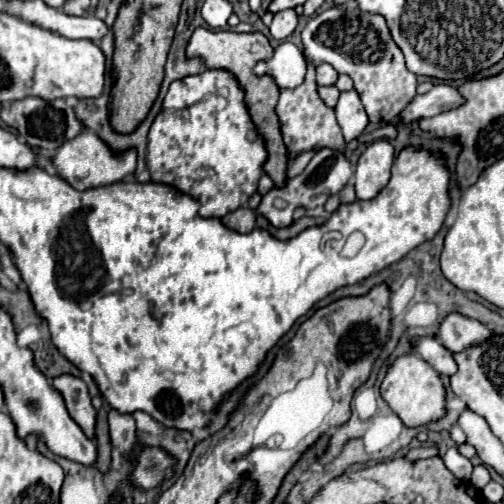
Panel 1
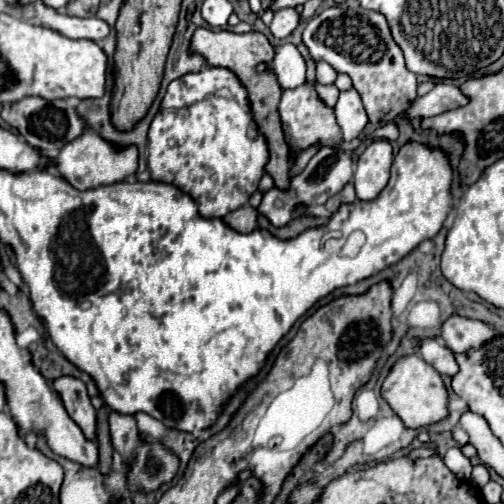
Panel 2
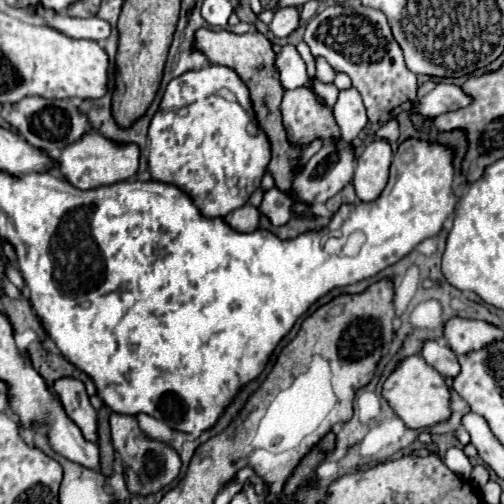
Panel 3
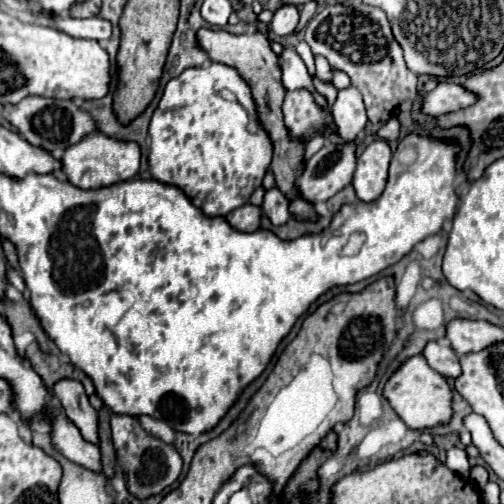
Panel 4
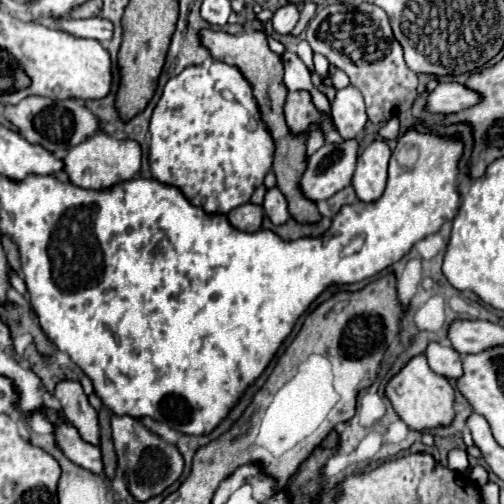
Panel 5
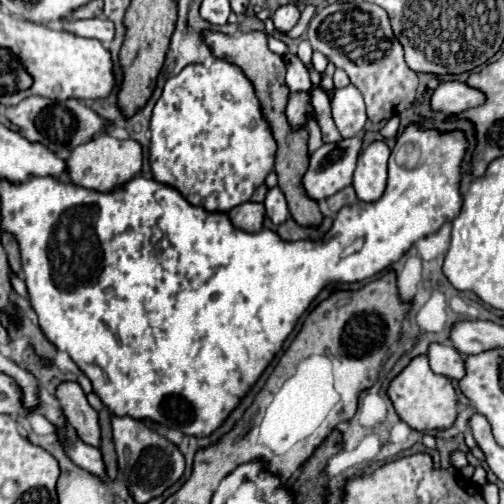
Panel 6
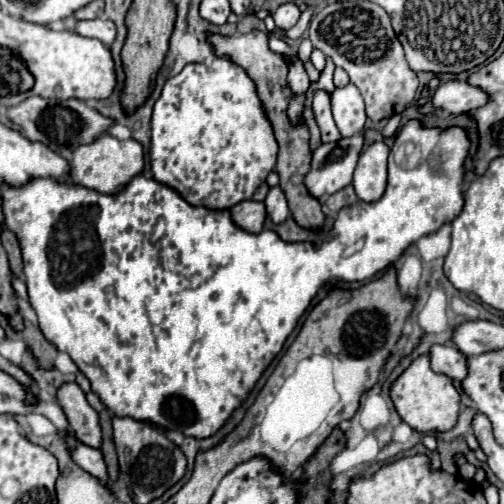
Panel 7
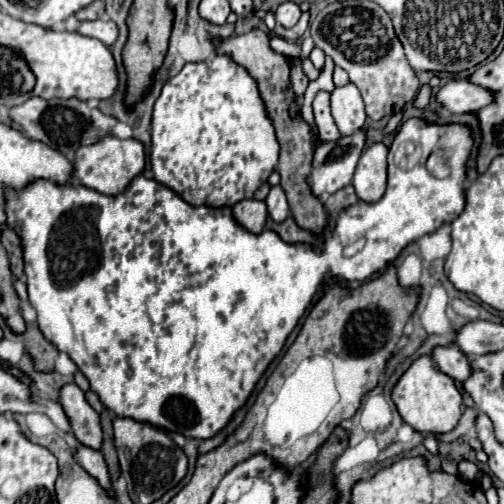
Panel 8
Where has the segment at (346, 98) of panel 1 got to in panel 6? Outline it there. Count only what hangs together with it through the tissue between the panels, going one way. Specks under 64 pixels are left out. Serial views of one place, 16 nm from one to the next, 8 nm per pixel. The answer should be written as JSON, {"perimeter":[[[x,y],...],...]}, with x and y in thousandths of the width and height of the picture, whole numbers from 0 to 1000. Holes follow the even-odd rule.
{"perimeter":[[[702,167],[663,179],[659,234],[663,234],[679,274],[698,274],[722,258],[722,246],[726,246],[722,198]]]}

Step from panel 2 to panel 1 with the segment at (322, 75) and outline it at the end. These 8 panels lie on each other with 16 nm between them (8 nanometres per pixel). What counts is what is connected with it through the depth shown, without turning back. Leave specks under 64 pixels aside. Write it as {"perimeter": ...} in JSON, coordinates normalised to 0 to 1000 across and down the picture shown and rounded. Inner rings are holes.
{"perimeter":[[[637,125],[627,135],[627,159],[631,167],[663,167],[671,155],[671,143],[649,125]]]}

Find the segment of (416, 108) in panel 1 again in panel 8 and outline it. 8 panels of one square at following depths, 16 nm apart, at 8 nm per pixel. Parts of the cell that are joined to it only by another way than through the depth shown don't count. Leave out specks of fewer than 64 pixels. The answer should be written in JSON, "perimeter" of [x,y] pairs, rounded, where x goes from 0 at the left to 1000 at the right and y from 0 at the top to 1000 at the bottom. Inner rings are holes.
{"perimeter":[[[897,159],[873,175],[865,198],[897,222],[921,226],[964,214],[968,206],[976,206],[980,190],[976,183],[968,183],[968,175],[952,175],[933,159]]]}

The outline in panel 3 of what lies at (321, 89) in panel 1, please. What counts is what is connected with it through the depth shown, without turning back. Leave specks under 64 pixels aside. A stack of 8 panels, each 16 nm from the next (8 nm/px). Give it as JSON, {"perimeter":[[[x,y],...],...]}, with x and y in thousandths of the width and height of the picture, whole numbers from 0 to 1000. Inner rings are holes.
{"perimeter":[[[623,155],[623,179],[647,198],[651,210],[659,210],[667,202],[667,190],[671,190],[671,175],[663,167],[639,167],[631,155]]]}

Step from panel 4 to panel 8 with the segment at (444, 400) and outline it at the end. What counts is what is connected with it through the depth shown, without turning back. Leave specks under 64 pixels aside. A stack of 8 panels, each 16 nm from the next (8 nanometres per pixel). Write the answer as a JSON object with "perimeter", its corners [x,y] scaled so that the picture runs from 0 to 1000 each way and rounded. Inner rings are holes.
{"perimeter":[[[833,706],[790,754],[778,790],[786,798],[786,810],[806,841],[813,841],[821,853],[841,861],[885,861],[901,853],[917,825],[917,778],[905,770],[901,754],[893,746],[881,746],[881,738],[865,738],[857,722],[857,706]]]}

